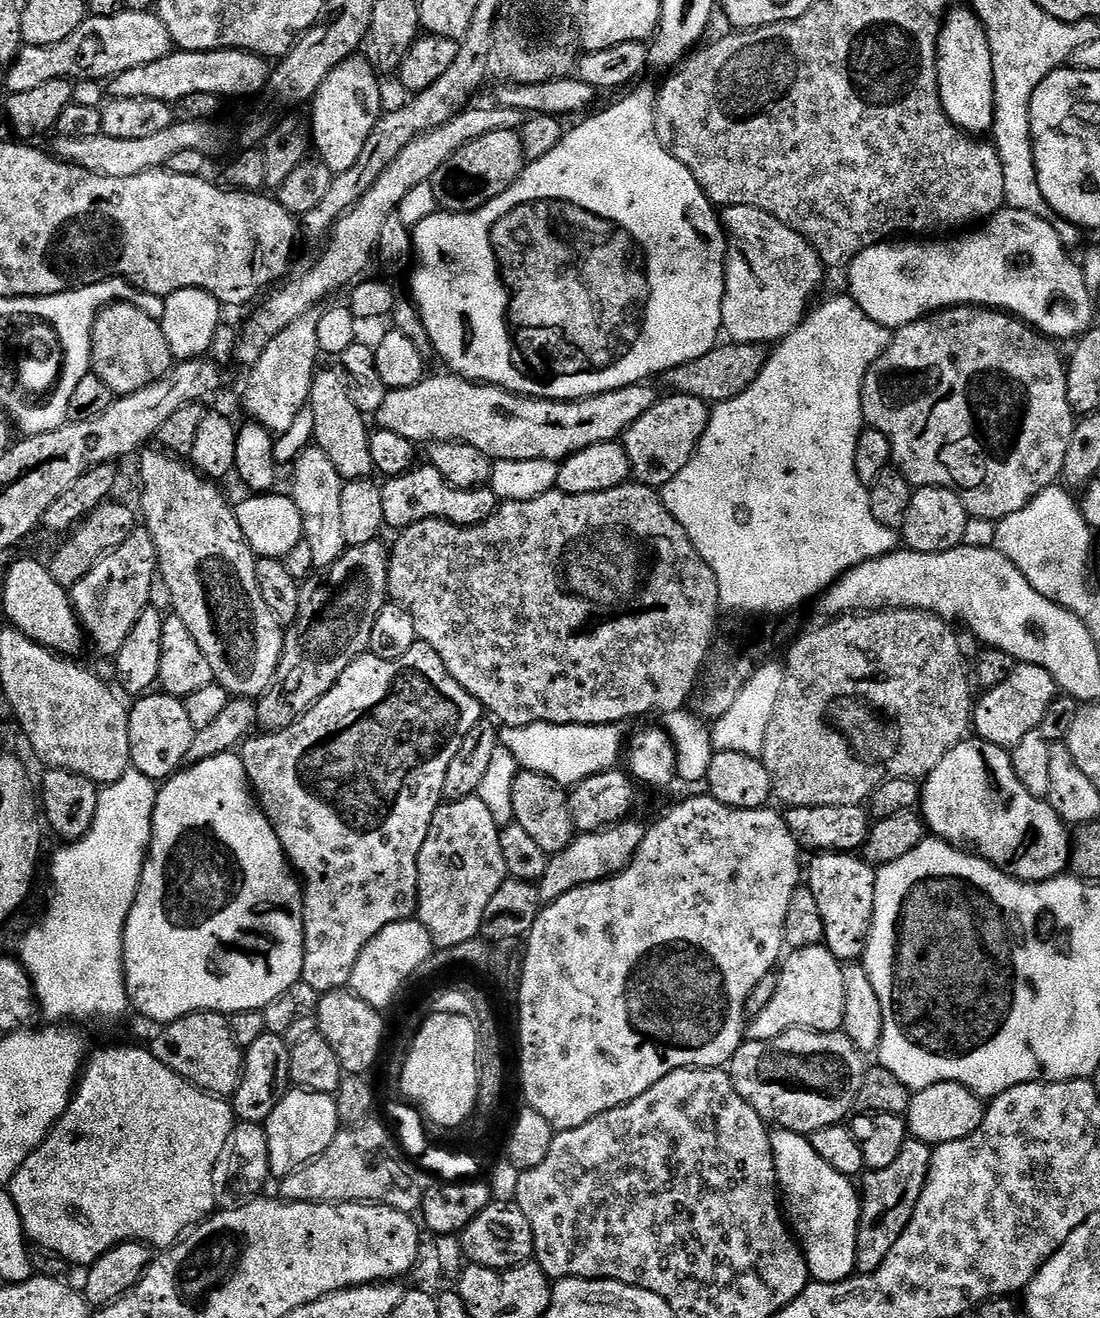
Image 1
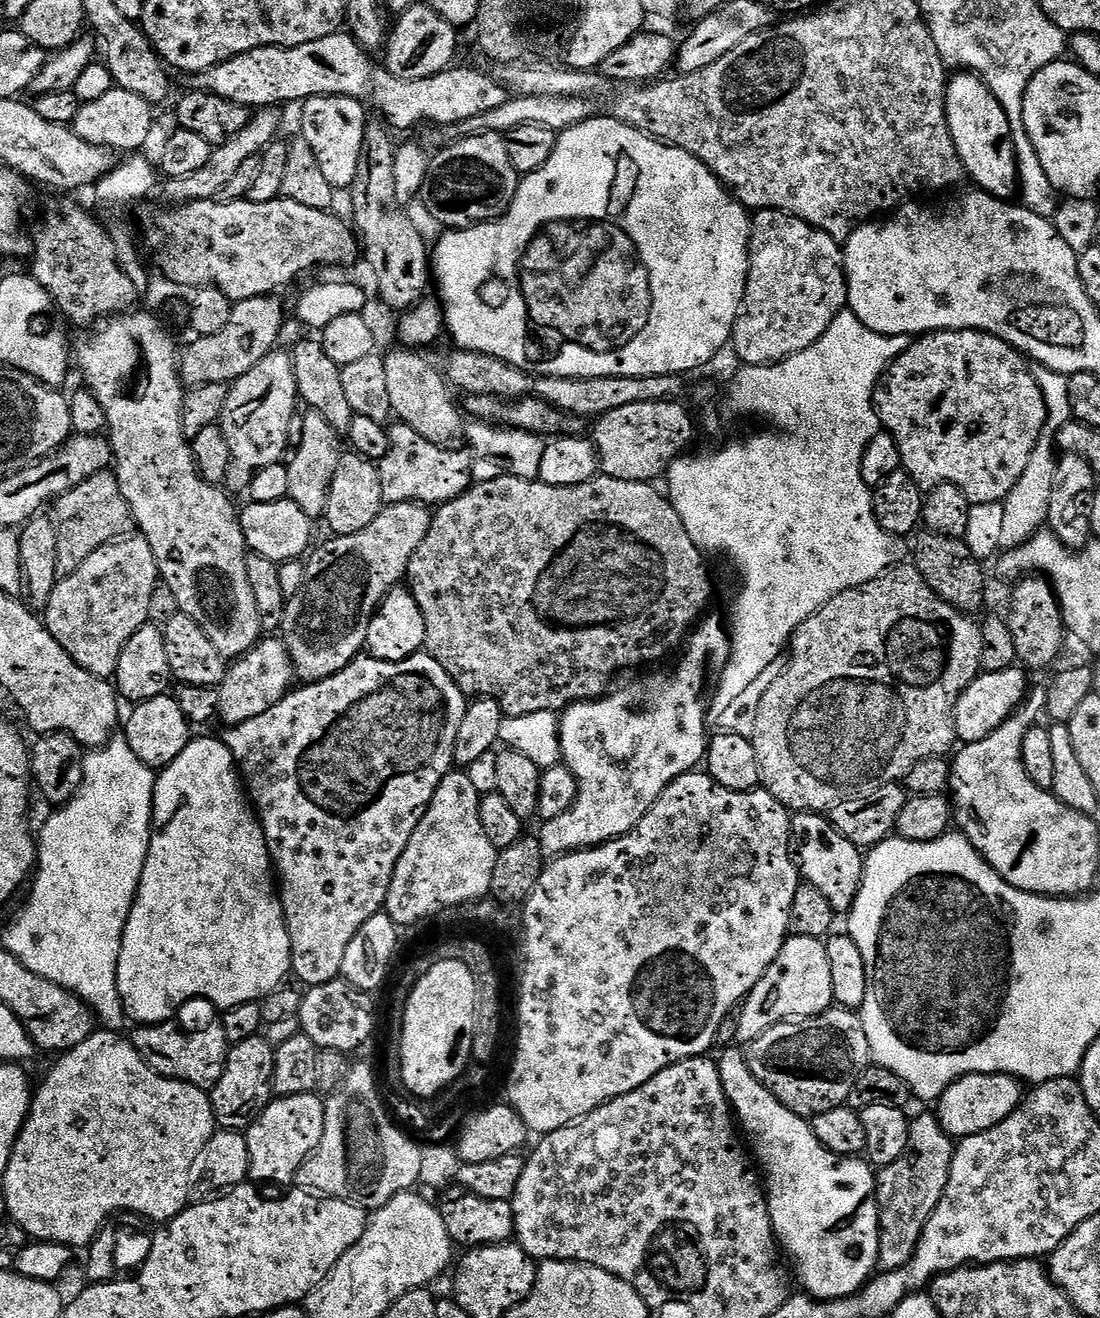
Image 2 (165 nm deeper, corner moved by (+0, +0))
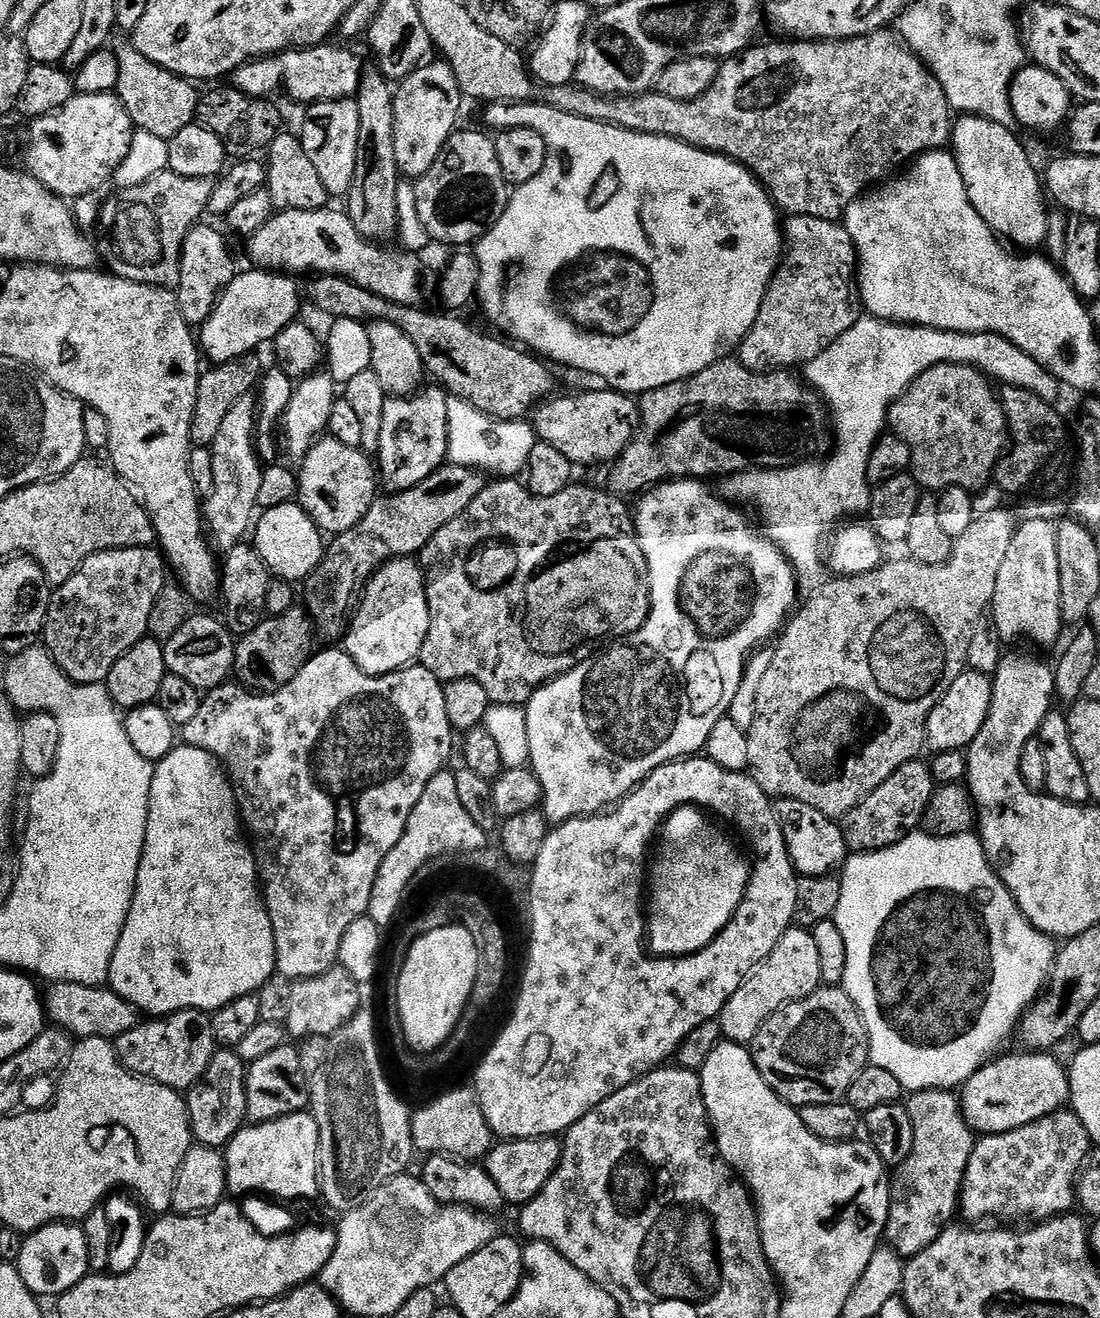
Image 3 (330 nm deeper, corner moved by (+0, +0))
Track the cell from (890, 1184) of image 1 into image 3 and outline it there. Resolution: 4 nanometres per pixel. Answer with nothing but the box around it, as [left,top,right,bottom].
[886,1088,977,1258]

